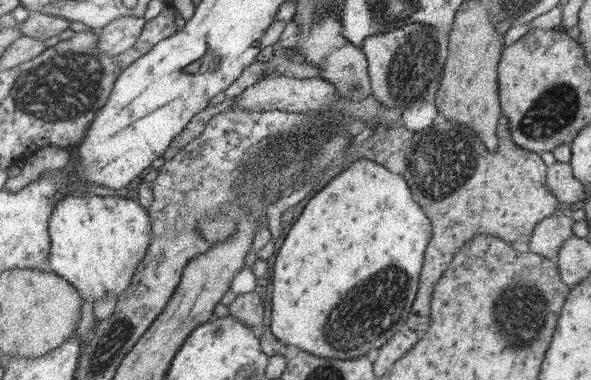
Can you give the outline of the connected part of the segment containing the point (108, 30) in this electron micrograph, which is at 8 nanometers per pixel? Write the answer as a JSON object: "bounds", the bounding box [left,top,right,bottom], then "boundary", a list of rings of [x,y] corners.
{"bounds":[99,17,145,56],"boundary":[[[119,17],[99,32],[99,47],[109,56],[127,52],[133,44],[137,44],[145,22],[143,17]]]}

